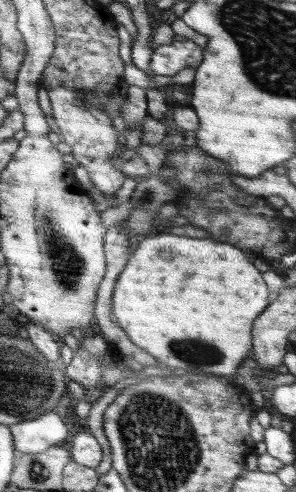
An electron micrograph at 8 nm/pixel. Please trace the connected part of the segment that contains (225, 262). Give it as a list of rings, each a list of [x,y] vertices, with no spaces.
[[[161,232],[144,239],[132,253],[124,275],[118,277],[112,295],[112,314],[132,343],[176,371],[200,369],[206,373],[230,377],[251,354],[252,325],[268,307],[268,287],[250,259],[230,243],[212,239],[192,239]]]

